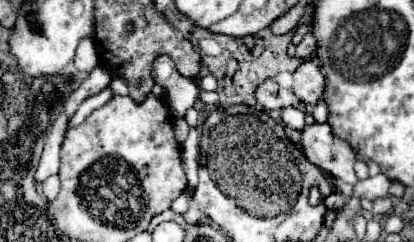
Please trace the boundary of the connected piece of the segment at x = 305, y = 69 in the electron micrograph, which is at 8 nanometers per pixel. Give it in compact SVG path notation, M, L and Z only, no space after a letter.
M306 59L302 65L294 71L294 87L292 91L302 103L316 105L324 93L324 77L316 65L316 61Z

